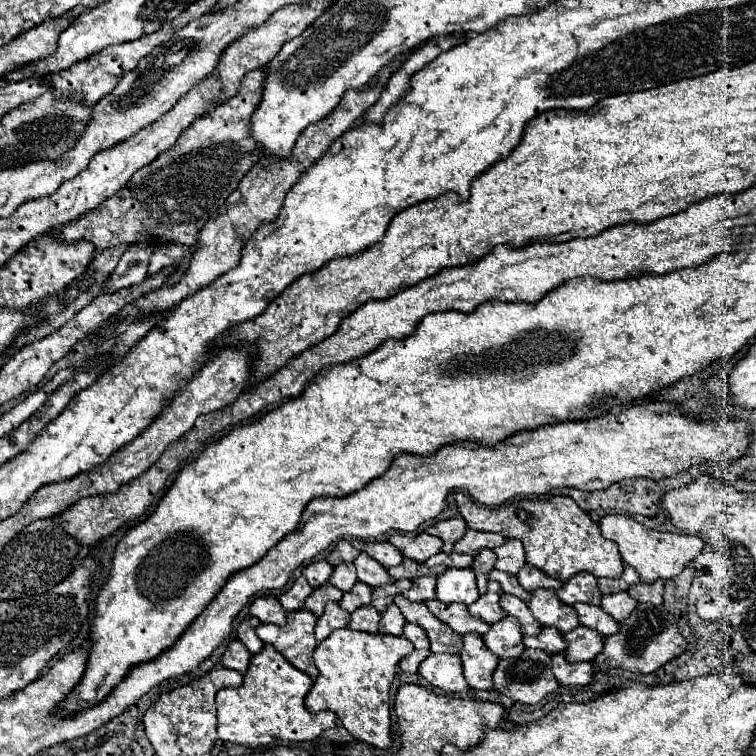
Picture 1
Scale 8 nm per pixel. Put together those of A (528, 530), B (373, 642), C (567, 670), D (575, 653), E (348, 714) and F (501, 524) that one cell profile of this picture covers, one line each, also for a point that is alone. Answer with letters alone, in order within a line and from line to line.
A F
B E
C
D

